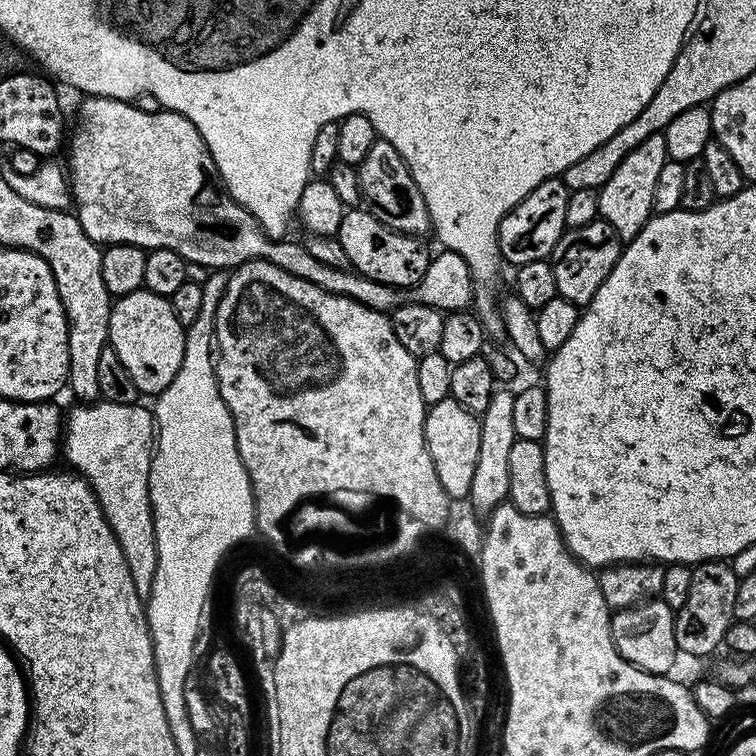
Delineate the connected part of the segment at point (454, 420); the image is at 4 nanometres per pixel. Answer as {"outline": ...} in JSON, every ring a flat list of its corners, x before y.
{"outline":[[451,398,431,405,424,418,424,441,430,450,438,482,453,501,467,497,478,461,480,421]]}

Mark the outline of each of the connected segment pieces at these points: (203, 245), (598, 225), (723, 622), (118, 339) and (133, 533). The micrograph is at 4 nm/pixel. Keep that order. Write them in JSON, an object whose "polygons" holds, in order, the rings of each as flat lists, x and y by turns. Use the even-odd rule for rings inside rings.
{"polygons":[[[88,96,81,100,84,101,80,104,80,117,76,120,76,133,74,133,73,136,71,133,70,136,70,144,72,140,70,187,71,195,74,197,74,215,80,220,82,230,85,231,86,235,88,235,95,244,99,246,107,246,109,244,133,244,145,250,149,248,174,250,174,254,182,254,182,258,188,261,189,265,196,267,197,264,198,267,204,268,203,270,235,270,241,268,243,264,249,264,251,260,268,260,274,266,278,266,282,270,286,270,290,274,294,274,298,278,302,278,306,282,310,282,330,294,348,296,352,300,362,302,362,306,370,306,370,310,378,310,385,314,391,314,395,308,400,308,403,304,413,303,414,296,412,296,412,294,414,294,414,292,412,288,386,286,382,282,374,282,370,278,360,275,360,273,355,270,334,270,334,266,326,266,322,262,318,262,318,258,314,258,314,254,310,254,310,250,303,243,295,244,292,238,273,238,267,236,261,224,226,191,224,181,220,178,220,171,216,169,216,163,210,154,210,150,206,146,206,142,202,138,202,134,198,134,194,122,190,122,182,114,169,112,167,110,156,114,146,114,145,111,138,110,135,103,127,100,111,100,105,96]],[[598,218,594,222,586,222,586,226,568,228,562,234,558,246,554,246,550,257,554,283,558,285,557,296,574,302,577,306,591,302,594,294,598,294,598,286,602,286,610,270,614,270,621,251,621,238,614,226,610,226,610,222]],[[705,560,692,568,690,594,681,608,675,609,674,642,677,653,688,656,708,656,723,645,734,621,734,598,738,598,740,577,731,563,723,560]],[[147,290,131,292,113,303,110,314,108,344,118,354,126,374,134,378,134,386,149,398,155,398,174,382,178,366,182,366,186,326,174,314,171,299]],[[97,400,93,403,79,403,65,415,65,428,62,432,62,452,68,455,73,469,87,480,94,490,102,514,122,546,122,555,126,557,126,566,130,566,130,578,134,578,134,590,142,598,147,598,154,586,154,574,158,570,158,546,154,534,154,518,150,502,150,470,154,455,153,413,142,407,141,403,122,404]]]}

